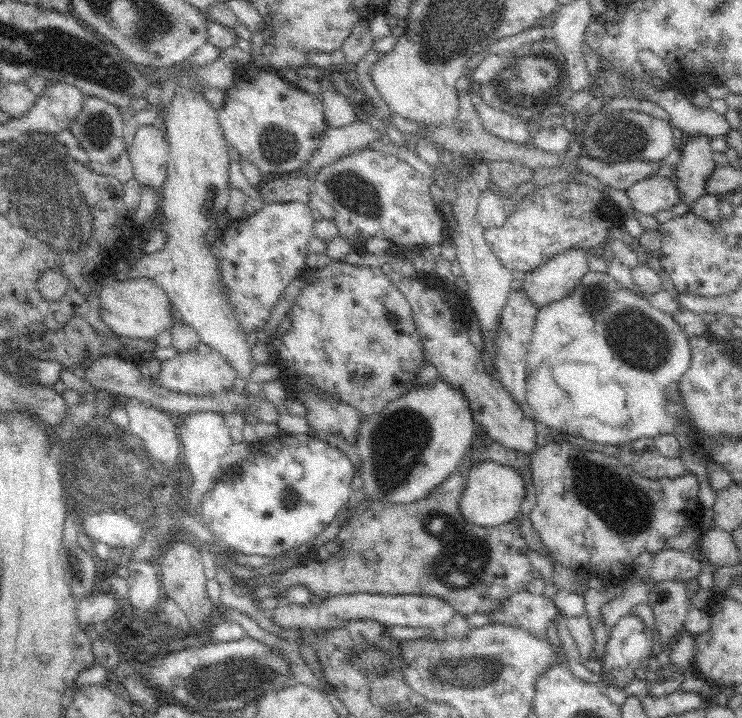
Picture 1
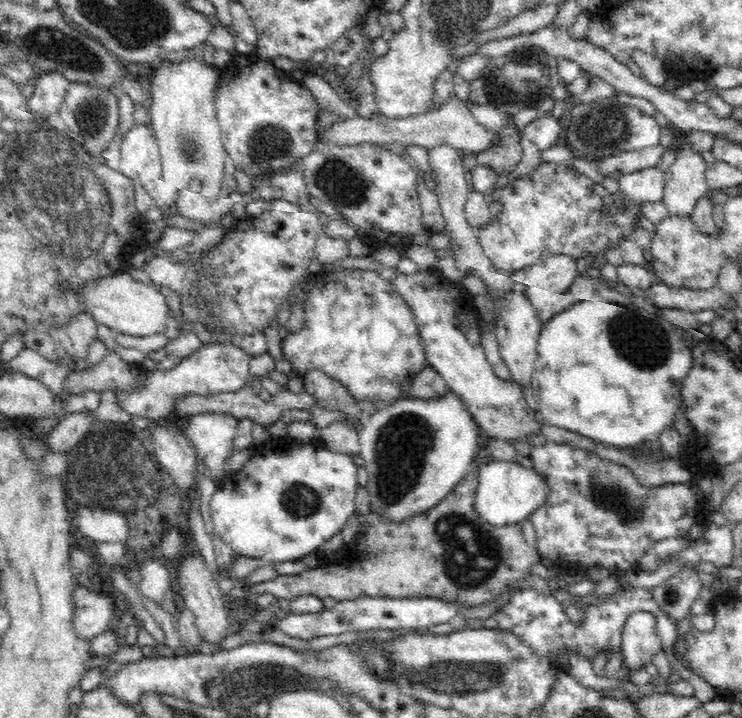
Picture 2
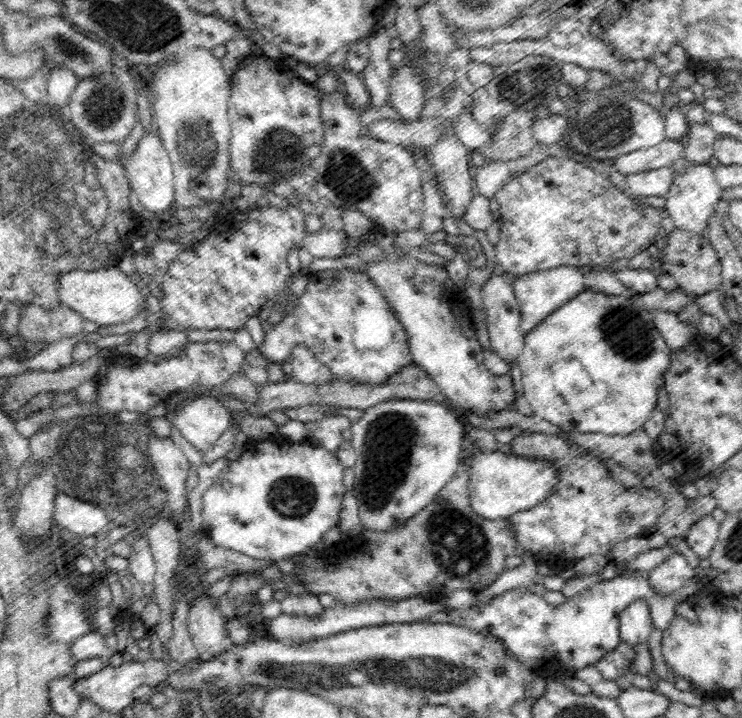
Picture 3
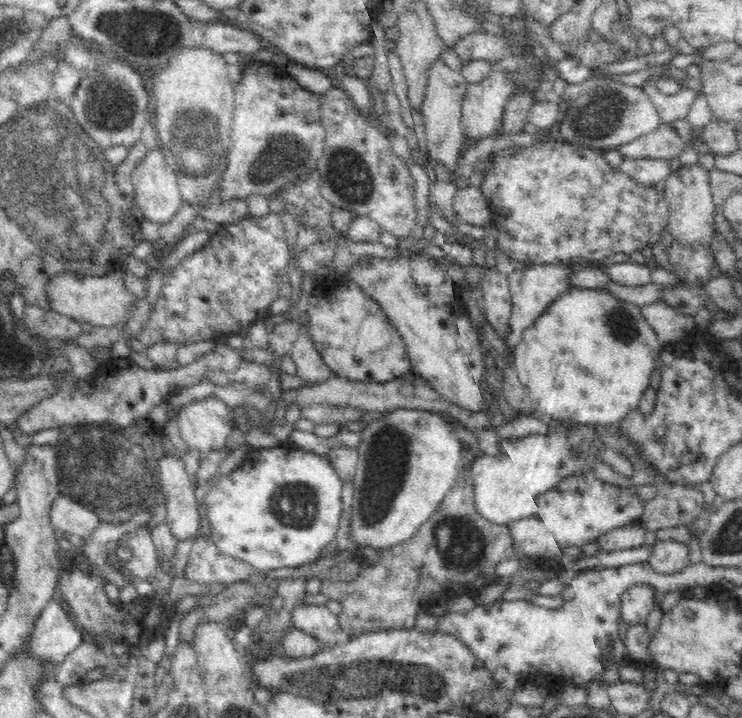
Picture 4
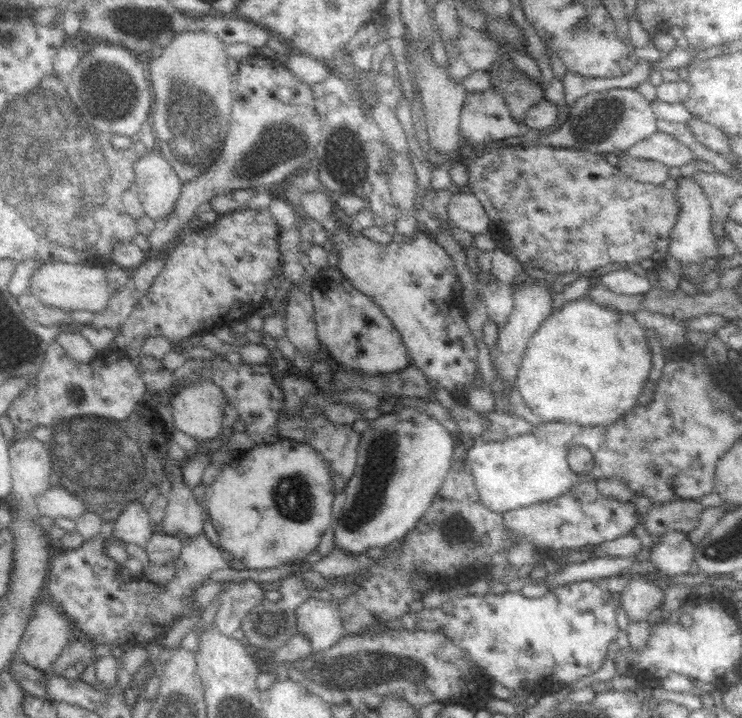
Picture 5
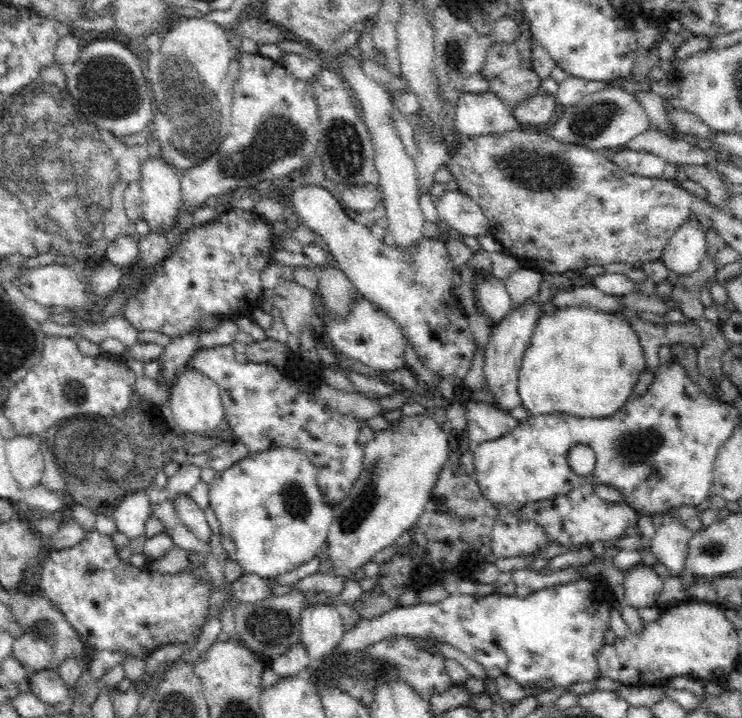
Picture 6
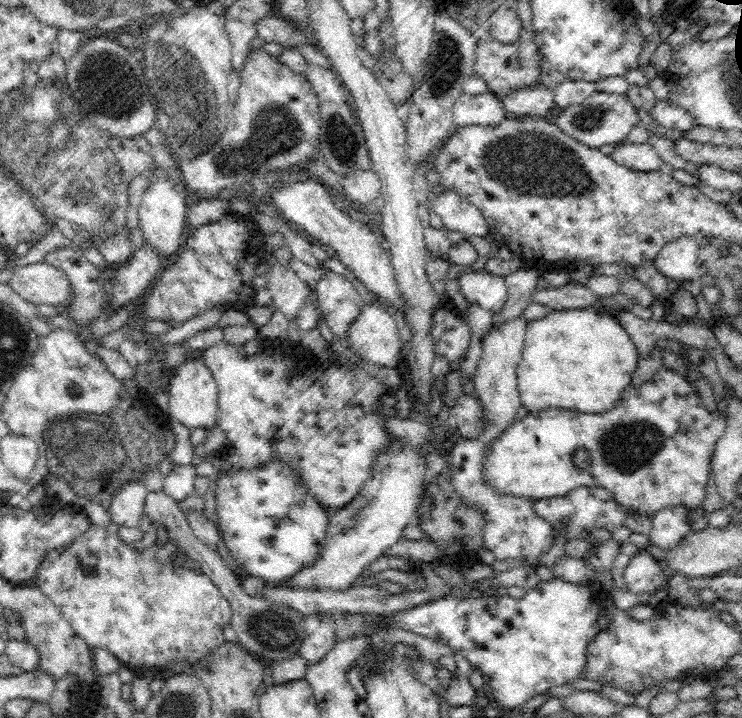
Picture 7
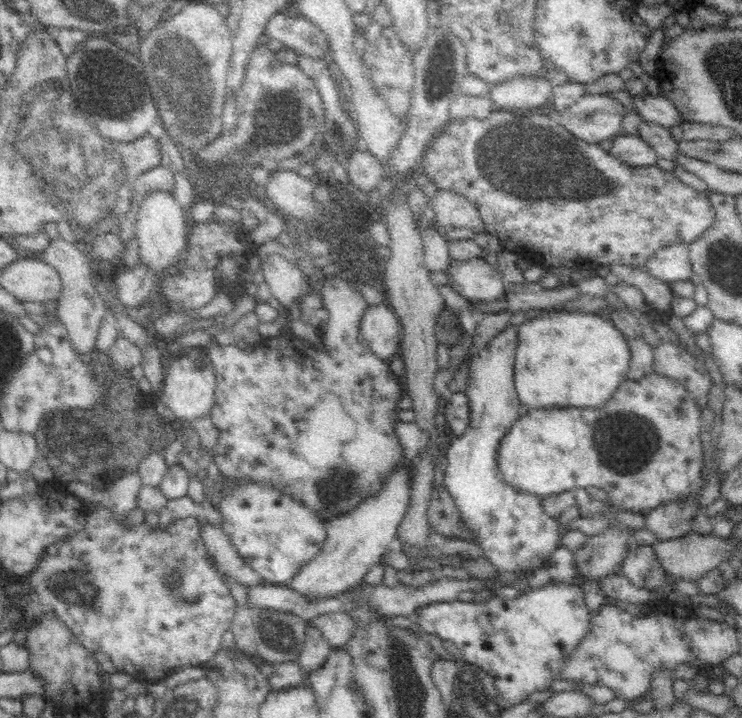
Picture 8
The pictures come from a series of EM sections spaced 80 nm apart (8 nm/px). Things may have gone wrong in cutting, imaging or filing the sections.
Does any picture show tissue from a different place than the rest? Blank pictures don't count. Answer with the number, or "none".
none

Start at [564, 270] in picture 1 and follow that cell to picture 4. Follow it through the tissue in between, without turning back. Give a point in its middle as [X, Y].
[534, 289]

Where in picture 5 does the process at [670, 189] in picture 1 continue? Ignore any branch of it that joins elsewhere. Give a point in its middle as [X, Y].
[650, 173]

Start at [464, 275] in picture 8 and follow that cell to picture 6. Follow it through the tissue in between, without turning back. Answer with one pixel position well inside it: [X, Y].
[492, 293]

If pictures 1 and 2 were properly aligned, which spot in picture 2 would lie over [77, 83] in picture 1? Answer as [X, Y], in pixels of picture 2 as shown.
[68, 80]

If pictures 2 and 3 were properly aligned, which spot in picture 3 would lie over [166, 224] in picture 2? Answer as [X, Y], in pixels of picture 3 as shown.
[157, 221]

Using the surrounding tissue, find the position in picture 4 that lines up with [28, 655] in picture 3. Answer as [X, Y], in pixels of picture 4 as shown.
[31, 663]

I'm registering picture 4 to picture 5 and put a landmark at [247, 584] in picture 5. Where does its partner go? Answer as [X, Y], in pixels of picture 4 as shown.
[250, 592]

